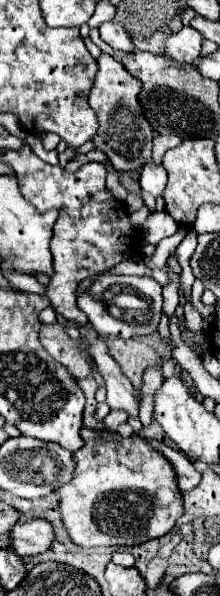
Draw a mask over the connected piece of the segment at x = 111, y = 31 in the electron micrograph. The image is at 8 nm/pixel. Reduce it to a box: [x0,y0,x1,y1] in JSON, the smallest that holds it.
[99,21,133,53]

